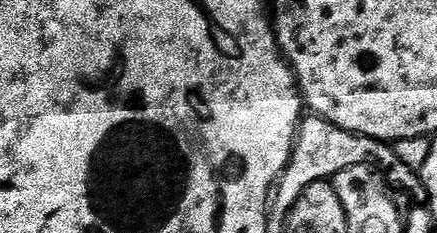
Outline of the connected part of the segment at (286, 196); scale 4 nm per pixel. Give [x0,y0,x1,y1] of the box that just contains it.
[275,115,418,214]

